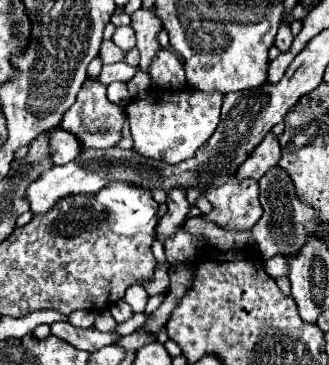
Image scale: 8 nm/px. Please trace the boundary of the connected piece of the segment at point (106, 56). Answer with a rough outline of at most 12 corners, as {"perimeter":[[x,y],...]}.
{"perimeter":[[105,39],[99,55],[103,63],[117,63],[125,59],[111,39]]}

